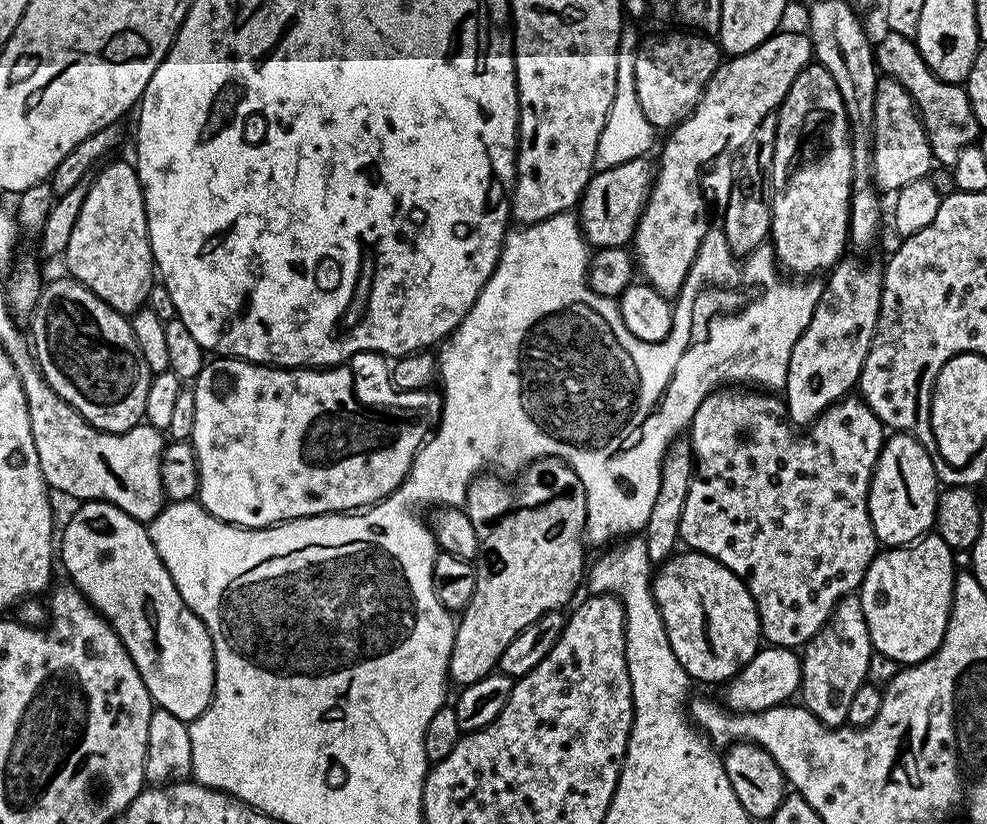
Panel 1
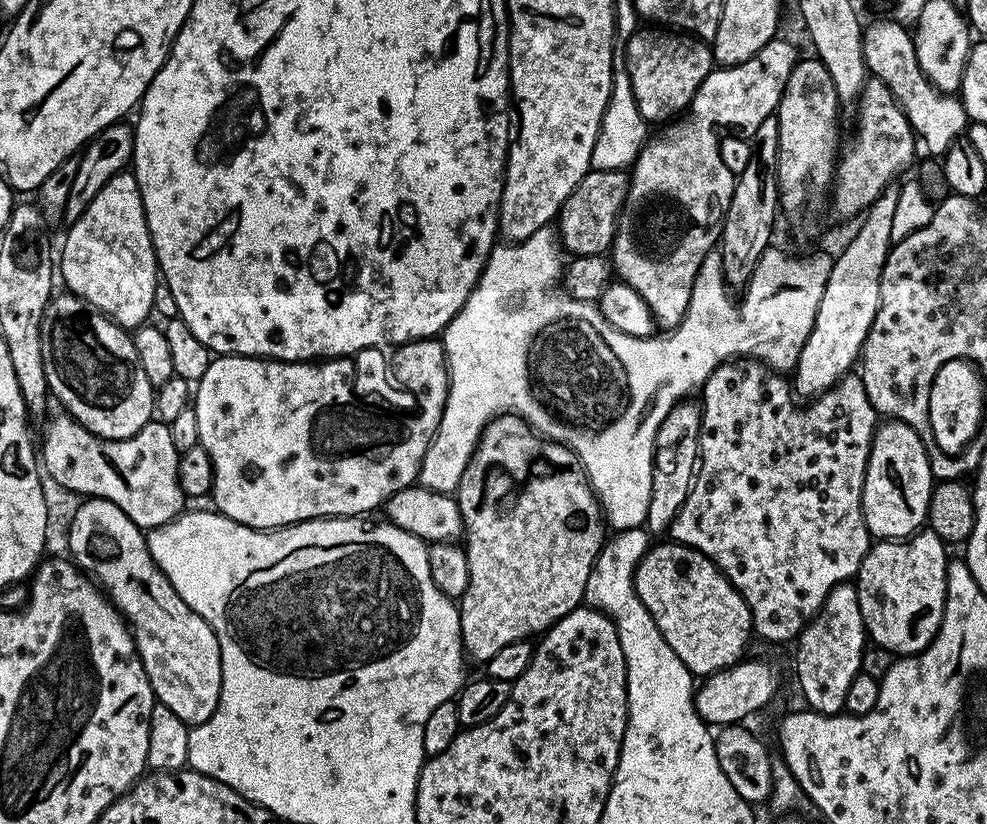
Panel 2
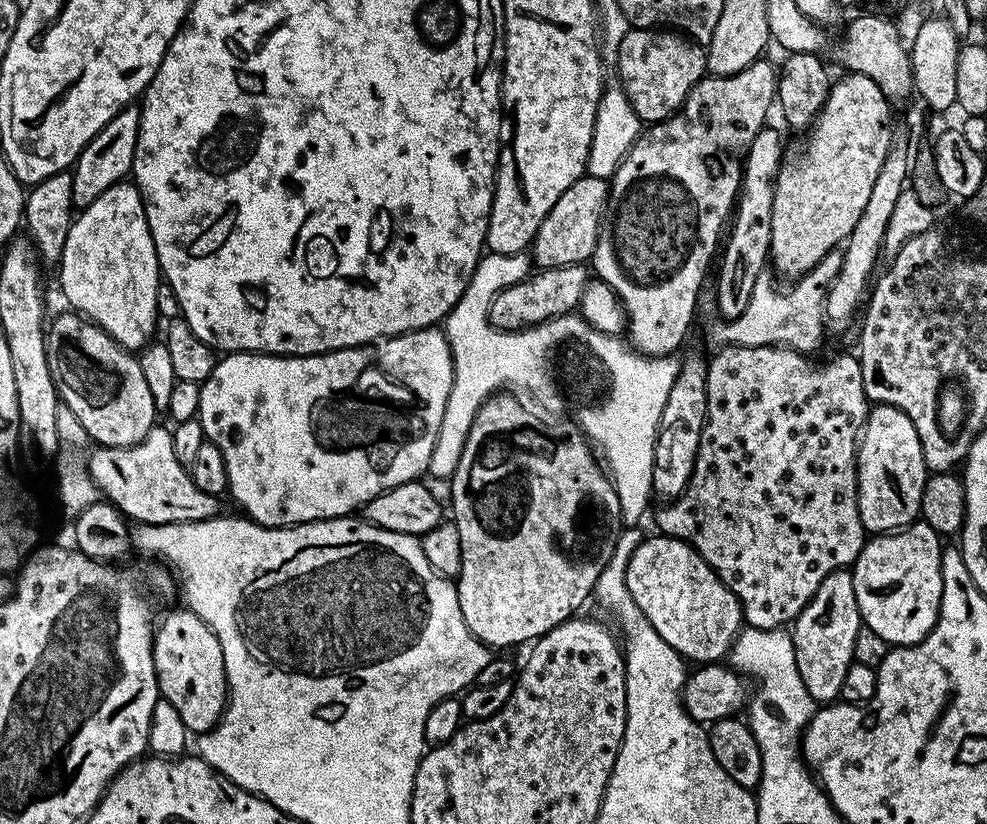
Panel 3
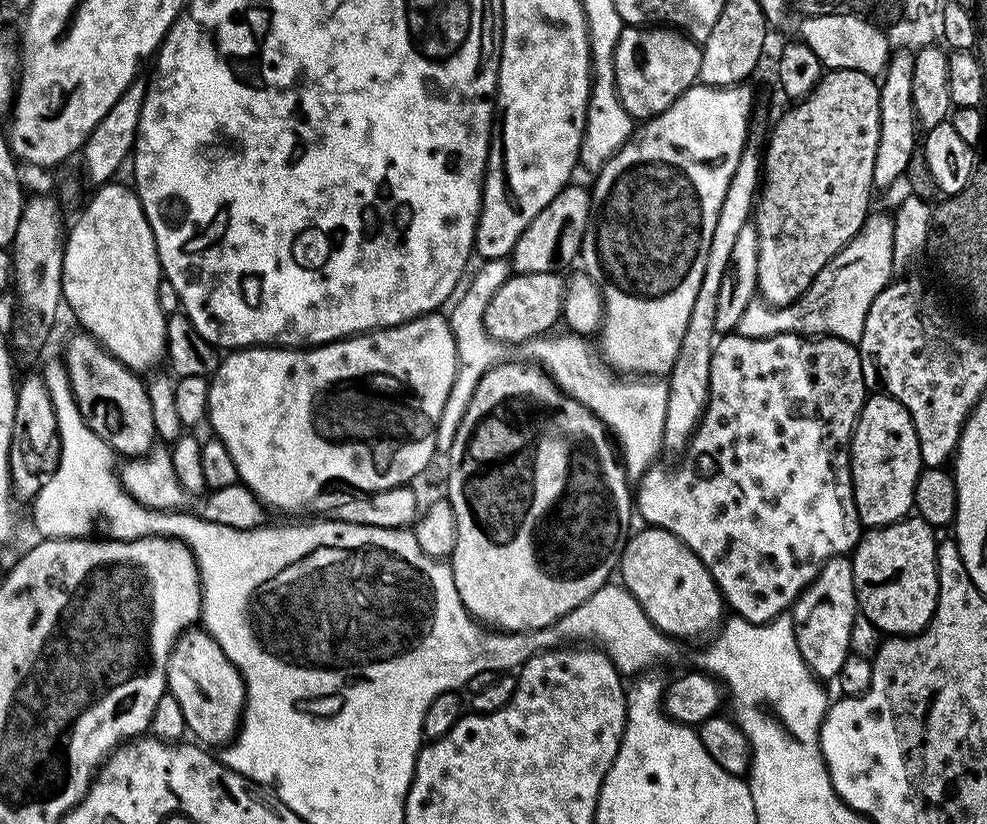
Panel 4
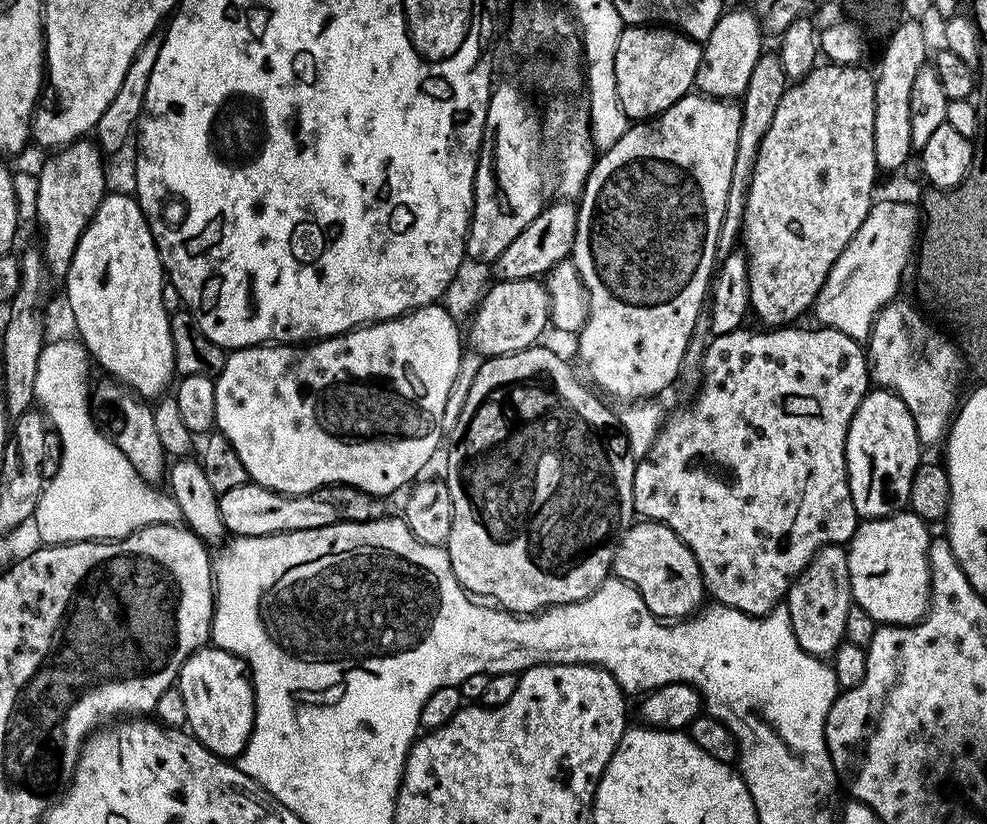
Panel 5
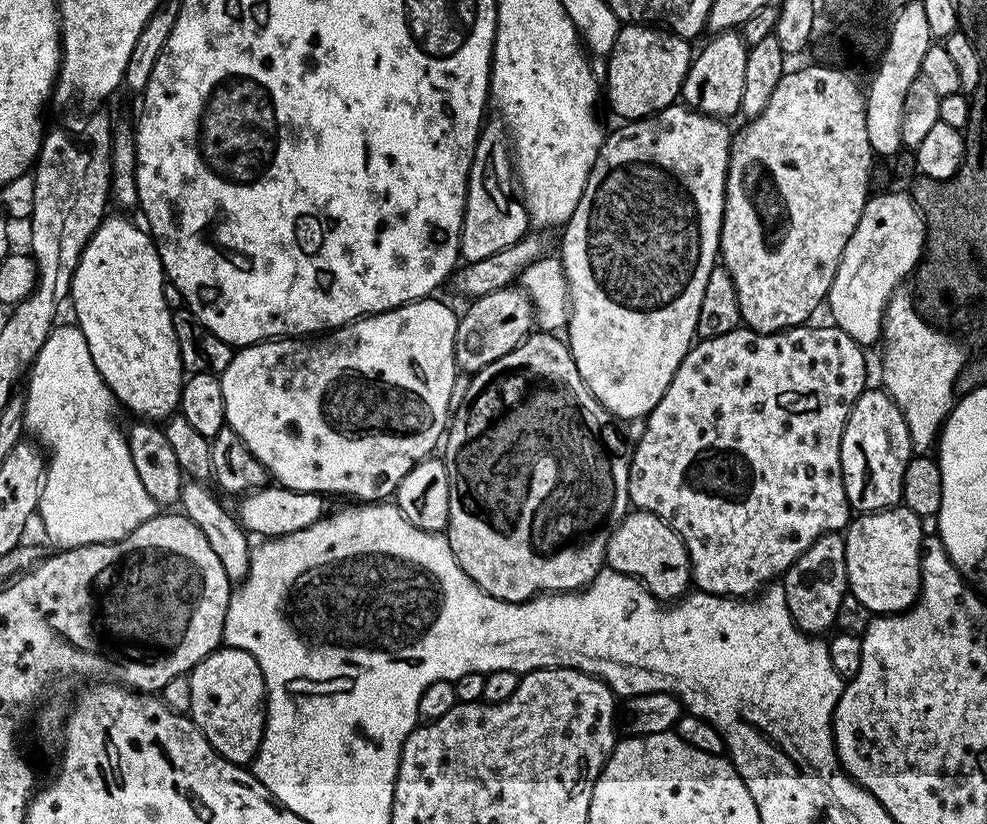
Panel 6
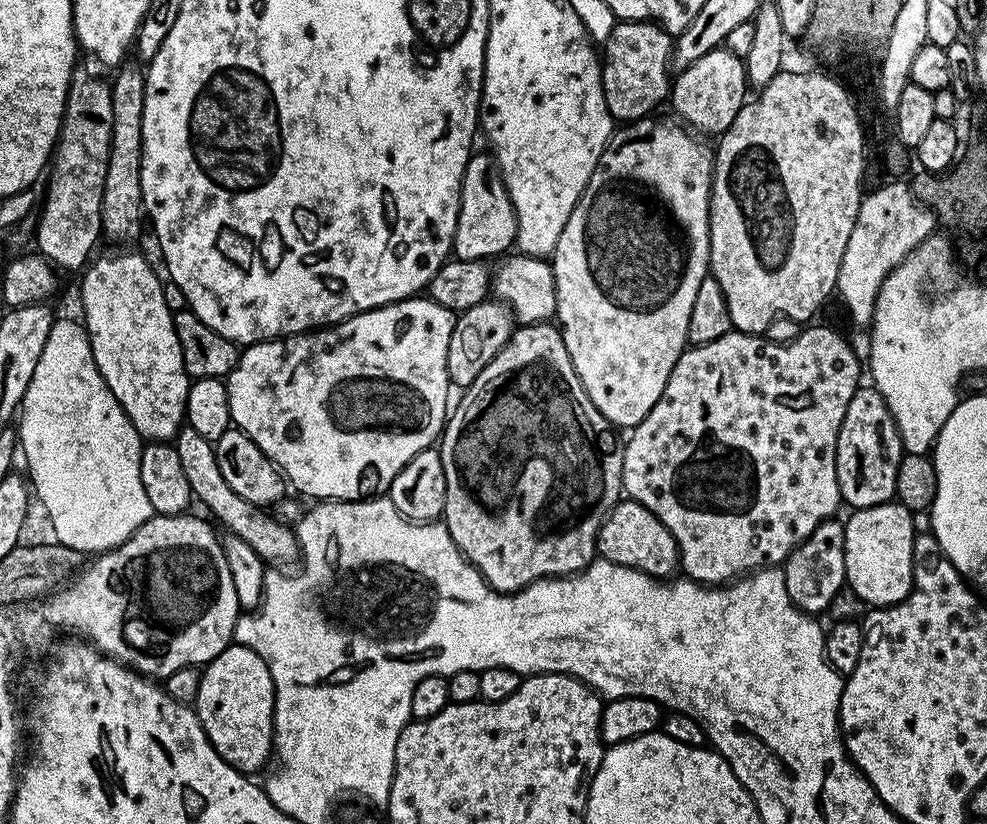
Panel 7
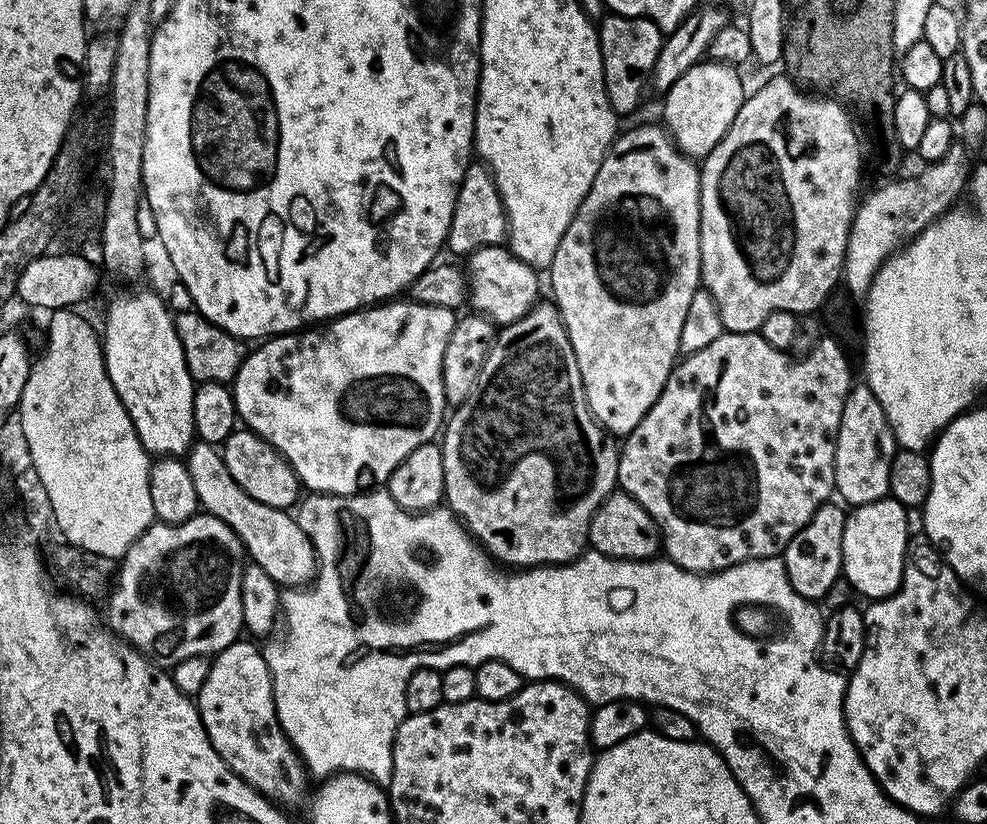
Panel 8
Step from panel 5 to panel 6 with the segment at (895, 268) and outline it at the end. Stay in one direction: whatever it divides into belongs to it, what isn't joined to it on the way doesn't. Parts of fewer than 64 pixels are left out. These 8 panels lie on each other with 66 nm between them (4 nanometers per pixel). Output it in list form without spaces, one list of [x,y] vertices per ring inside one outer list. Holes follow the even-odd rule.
[[[907,191],[869,195],[862,218],[854,234],[850,234],[850,242],[846,242],[834,282],[830,282],[826,308],[832,311],[831,323],[861,346],[879,341],[888,301],[903,285],[900,283],[915,273],[925,243],[924,217]]]

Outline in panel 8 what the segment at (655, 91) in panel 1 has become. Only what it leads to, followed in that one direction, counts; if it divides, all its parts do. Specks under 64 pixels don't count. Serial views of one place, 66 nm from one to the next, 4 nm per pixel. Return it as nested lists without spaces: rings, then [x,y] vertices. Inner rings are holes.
[[[608,14],[599,21],[598,31],[606,94],[617,117],[624,118],[639,106],[644,87],[649,87],[650,77],[655,70],[655,63],[658,62],[659,51],[662,50],[666,36],[654,21],[647,20],[644,16]]]

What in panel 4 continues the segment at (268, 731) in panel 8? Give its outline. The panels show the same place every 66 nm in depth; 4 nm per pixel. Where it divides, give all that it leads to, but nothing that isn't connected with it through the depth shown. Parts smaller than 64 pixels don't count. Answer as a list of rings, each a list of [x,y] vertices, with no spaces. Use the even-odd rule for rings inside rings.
[[[196,631],[185,632],[172,647],[168,656],[167,691],[178,698],[178,706],[182,706],[182,718],[186,718],[188,732],[196,735],[195,739],[201,745],[224,746],[240,730],[240,718],[244,714],[244,680],[230,658],[226,658],[222,646],[218,646],[218,642],[214,642],[207,631]]]

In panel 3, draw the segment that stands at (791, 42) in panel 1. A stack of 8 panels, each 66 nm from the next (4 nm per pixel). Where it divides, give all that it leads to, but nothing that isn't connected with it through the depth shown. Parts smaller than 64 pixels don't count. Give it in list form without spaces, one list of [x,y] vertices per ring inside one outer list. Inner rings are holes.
[[[767,59],[755,60],[746,70],[742,70],[733,76],[705,75],[690,90],[686,102],[679,112],[669,116],[666,120],[661,120],[659,124],[645,127],[639,138],[634,142],[634,146],[622,158],[618,170],[610,177],[608,185],[608,207],[604,213],[604,219],[600,226],[596,249],[590,261],[591,267],[596,267],[595,275],[612,288],[617,299],[624,307],[624,315],[627,317],[626,336],[632,339],[631,347],[637,353],[649,358],[658,356],[672,356],[675,348],[688,336],[688,327],[692,324],[692,315],[696,312],[696,291],[704,284],[704,275],[708,272],[708,263],[713,260],[718,252],[718,245],[722,240],[722,233],[726,228],[726,221],[733,211],[736,197],[740,190],[740,178],[742,175],[741,165],[734,157],[728,156],[728,152],[746,150],[754,142],[754,138],[766,127],[764,120],[768,116],[768,111],[774,108],[774,101],[777,99],[776,82],[778,79],[778,68],[774,63],[767,64]]]

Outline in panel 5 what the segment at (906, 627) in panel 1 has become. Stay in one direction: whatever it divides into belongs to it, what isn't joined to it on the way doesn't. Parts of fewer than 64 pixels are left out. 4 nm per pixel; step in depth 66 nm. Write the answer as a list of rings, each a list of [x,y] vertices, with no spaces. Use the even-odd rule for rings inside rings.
[[[911,510],[892,512],[873,520],[864,518],[857,523],[846,545],[852,599],[876,620],[877,625],[915,626],[928,613],[928,601],[932,599],[928,528],[926,521]]]

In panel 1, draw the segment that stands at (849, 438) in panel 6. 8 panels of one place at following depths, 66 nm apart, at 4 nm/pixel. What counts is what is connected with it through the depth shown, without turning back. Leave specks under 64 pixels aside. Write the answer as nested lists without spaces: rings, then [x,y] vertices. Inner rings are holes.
[[[889,435],[878,454],[868,491],[870,522],[877,541],[889,548],[898,548],[929,535],[936,522],[937,495],[938,481],[930,454],[910,435]]]

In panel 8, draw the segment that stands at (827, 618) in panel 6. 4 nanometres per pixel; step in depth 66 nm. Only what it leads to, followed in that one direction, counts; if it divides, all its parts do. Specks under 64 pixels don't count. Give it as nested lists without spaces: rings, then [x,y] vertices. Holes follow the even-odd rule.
[[[829,502],[790,538],[785,546],[782,559],[786,566],[786,574],[790,578],[790,586],[802,594],[802,598],[813,602],[823,601],[826,590],[834,586],[834,582],[842,576],[842,530],[844,529],[844,518],[846,512],[839,503]]]

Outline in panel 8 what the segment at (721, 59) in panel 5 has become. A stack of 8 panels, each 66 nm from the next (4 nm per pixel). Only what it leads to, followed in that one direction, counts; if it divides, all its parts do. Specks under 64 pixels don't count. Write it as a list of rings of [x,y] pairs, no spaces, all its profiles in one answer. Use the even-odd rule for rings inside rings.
[[[699,62],[684,74],[663,97],[664,120],[669,136],[676,141],[677,148],[685,156],[703,158],[730,130],[730,122],[734,122],[734,114],[744,105],[746,89],[740,76],[731,64],[719,62]]]

